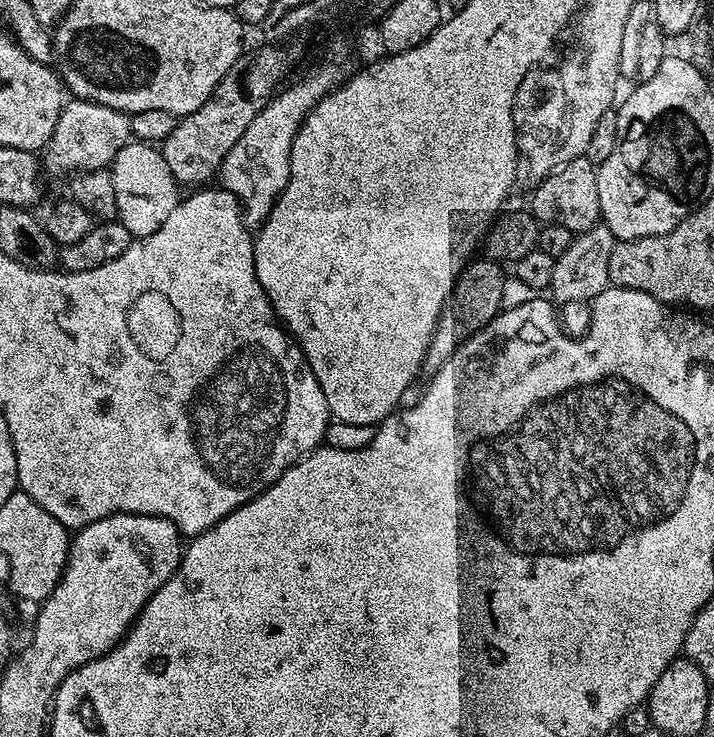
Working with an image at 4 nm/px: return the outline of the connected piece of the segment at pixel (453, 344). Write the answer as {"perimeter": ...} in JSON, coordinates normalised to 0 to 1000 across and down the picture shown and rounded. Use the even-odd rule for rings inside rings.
{"perimeter":[[[668,351],[660,354],[646,369],[629,407],[616,423],[609,450],[599,465],[595,483],[595,498],[608,505],[618,498],[639,478],[644,467],[654,461],[662,450],[678,445],[702,422],[702,399],[709,374],[703,372],[704,364],[693,353]]]}

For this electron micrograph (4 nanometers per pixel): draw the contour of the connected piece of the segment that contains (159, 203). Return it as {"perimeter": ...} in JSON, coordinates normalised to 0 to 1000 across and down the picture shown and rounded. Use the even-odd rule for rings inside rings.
{"perimeter":[[[181,193],[165,206],[151,231],[160,250],[165,301],[196,324],[218,316],[252,273],[251,251],[225,205],[200,193]]]}

